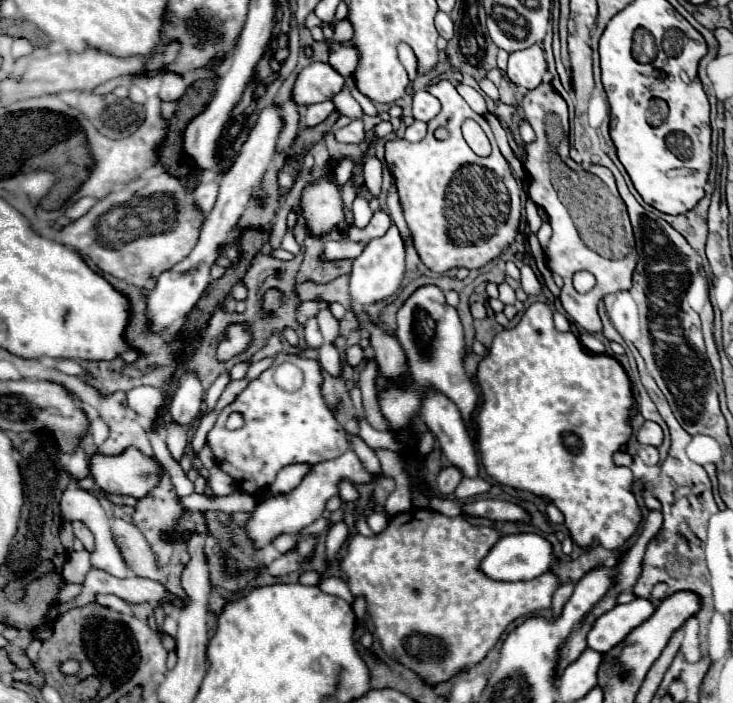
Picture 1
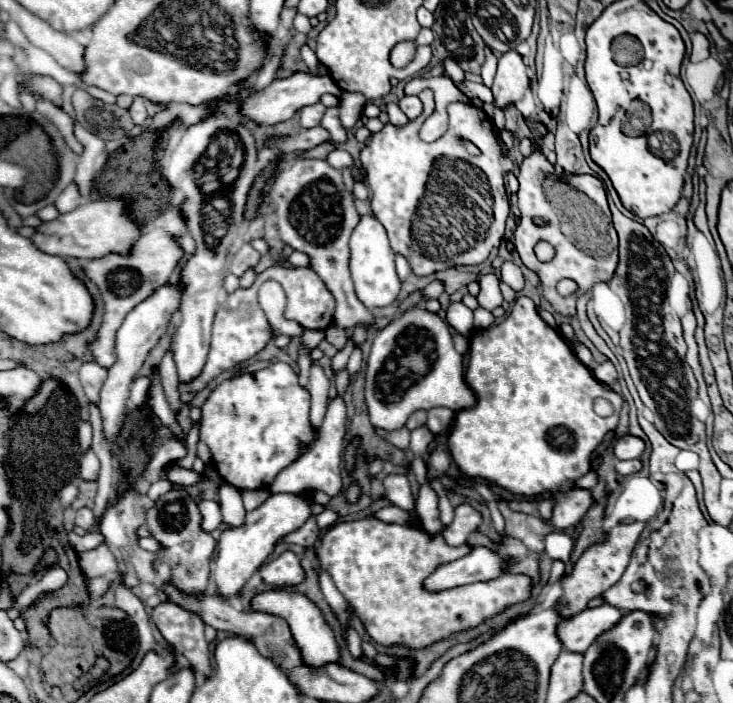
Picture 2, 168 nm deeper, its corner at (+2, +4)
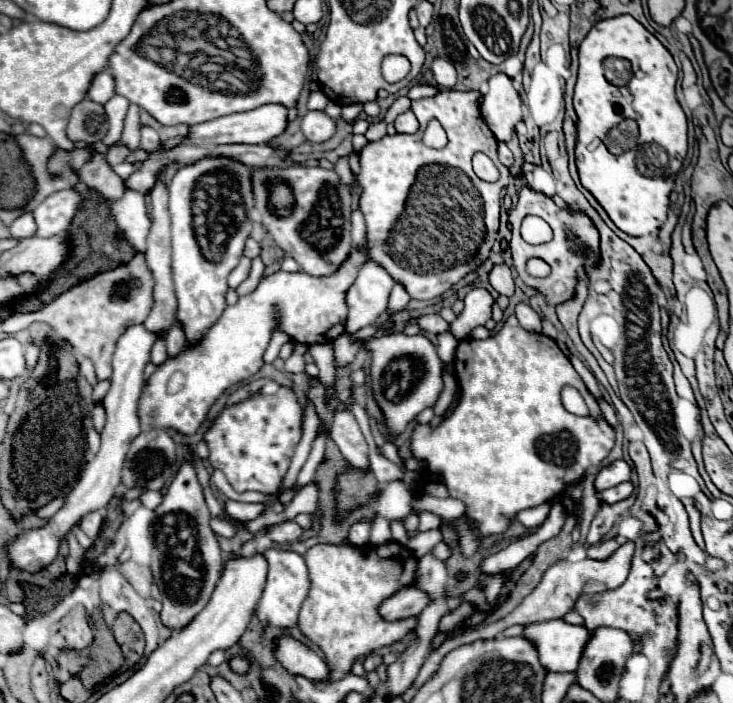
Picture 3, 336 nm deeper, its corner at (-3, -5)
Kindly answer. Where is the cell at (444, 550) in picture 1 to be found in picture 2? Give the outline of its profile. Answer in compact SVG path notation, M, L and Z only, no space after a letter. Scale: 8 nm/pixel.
M375 517L349 521L349 523L337 523L333 525L321 539L321 545L315 549L319 567L327 571L335 583L335 587L343 593L351 609L359 615L361 623L365 625L365 631L373 641L389 647L395 643L419 649L427 647L443 637L449 637L451 633L459 629L469 629L485 619L493 617L495 613L503 611L507 605L521 603L531 593L531 581L525 575L501 575L497 579L491 579L487 583L469 583L461 585L457 589L447 589L445 593L429 593L423 589L423 579L433 573L439 565L459 559L461 555L467 555L469 547L449 547L445 541L441 541L441 535L429 537L421 527L403 527L395 523L383 523Z

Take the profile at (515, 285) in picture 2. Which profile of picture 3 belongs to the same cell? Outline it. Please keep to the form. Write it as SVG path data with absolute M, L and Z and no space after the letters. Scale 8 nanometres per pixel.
M498 264L492 268L490 272L490 284L494 286L496 292L504 294L504 296L512 296L516 290L514 278L512 278L512 270L506 264Z

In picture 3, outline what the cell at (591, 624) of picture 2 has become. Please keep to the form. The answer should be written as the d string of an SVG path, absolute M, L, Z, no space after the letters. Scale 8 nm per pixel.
M548 620L526 626L526 638L530 638L540 654L540 662L548 672L576 672L578 658L590 640L592 630L564 620Z

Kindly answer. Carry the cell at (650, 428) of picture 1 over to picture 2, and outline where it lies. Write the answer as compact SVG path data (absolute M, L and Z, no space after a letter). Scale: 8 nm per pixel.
M625 435L623 439L619 439L613 447L613 455L615 459L623 461L623 459L639 459L641 453L645 449L645 441L633 437L633 435Z

